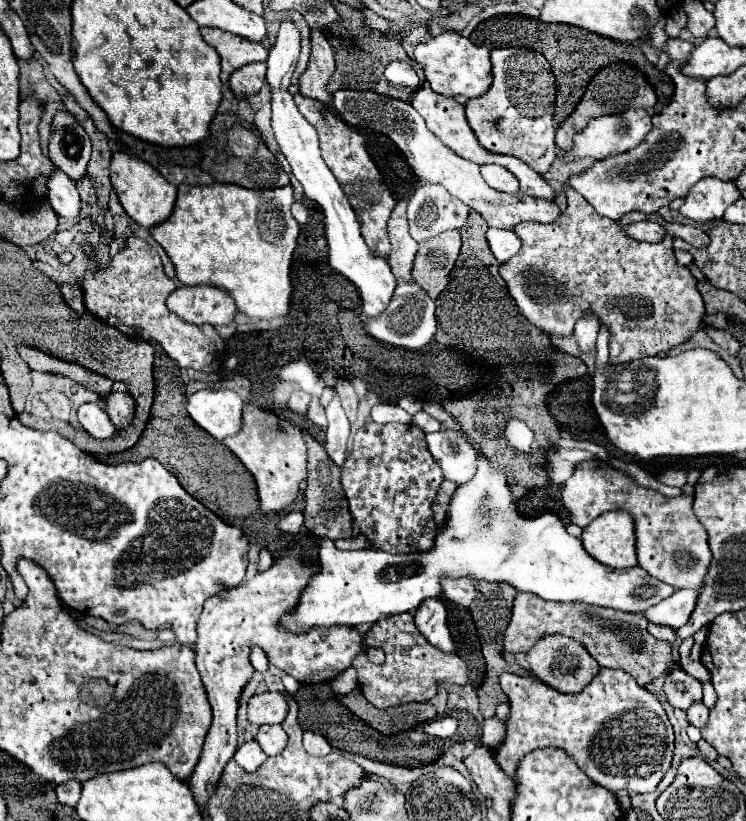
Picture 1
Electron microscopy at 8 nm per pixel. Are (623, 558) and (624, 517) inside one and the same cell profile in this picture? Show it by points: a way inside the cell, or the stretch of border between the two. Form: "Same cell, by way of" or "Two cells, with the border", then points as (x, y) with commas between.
Same cell, by way of (622, 538)

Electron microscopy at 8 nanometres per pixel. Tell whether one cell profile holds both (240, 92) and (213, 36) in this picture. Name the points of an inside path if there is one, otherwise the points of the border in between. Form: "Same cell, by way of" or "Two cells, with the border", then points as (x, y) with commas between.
Two cells, with the border (230, 89), (230, 84), (228, 84), (228, 80), (230, 79), (230, 76), (238, 68), (241, 68), (246, 64), (251, 64), (254, 62), (265, 62)

